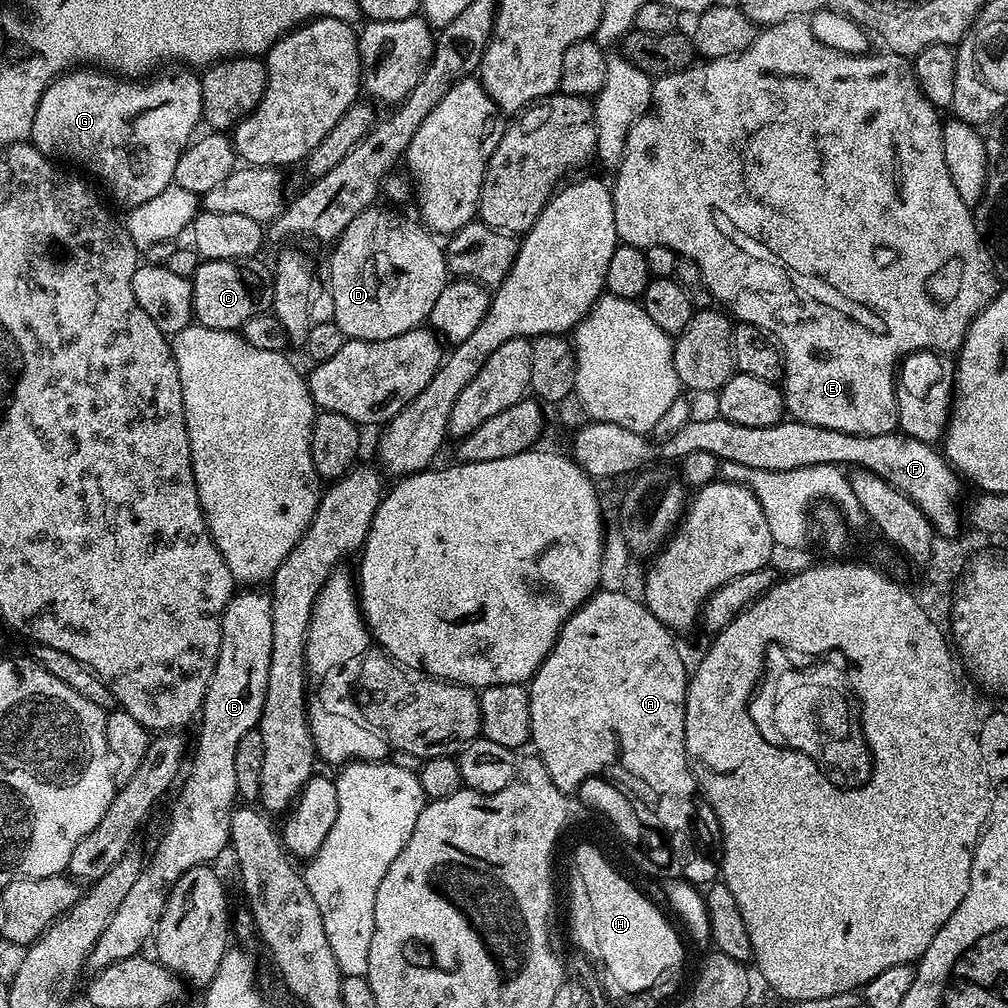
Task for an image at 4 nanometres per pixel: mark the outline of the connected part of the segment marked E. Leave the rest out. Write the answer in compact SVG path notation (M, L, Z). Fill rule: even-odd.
M799 18L782 21L782 23L772 27L765 27L757 35L756 41L747 50L738 53L736 56L696 62L687 68L683 68L681 72L659 77L652 85L651 108L632 123L632 129L626 138L624 156L620 159L614 172L616 184L611 185L612 201L614 202L614 226L616 227L617 237L623 243L633 244L636 248L643 249L650 246L666 246L670 250L674 250L677 257L692 259L697 264L698 269L701 270L702 278L716 302L724 303L725 306L723 305L723 307L739 323L758 326L775 338L782 351L782 391L787 415L793 420L800 420L810 426L822 426L826 430L842 430L846 434L854 434L855 436L877 436L878 434L897 431L895 378L900 361L912 352L955 353L964 345L964 339L969 326L972 325L972 319L996 297L998 291L996 270L992 267L992 259L988 257L988 250L985 248L984 241L980 238L980 232L976 228L976 217L973 209L966 202L962 202L962 198L958 198L958 189L954 187L954 181L950 178L950 170L946 170L946 154L942 154L941 113L922 94L922 90L916 81L913 65L905 57L893 54L872 55L842 53L824 45L814 36L809 25Z

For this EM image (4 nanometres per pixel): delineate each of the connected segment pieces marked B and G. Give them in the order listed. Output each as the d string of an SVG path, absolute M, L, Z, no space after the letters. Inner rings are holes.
M240 590L222 614L220 653L214 674L204 695L202 715L199 717L200 738L192 769L183 777L184 786L172 806L168 829L150 860L138 874L138 882L126 893L122 906L114 910L114 918L94 942L86 961L87 967L99 970L114 962L137 955L144 943L149 943L156 924L168 901L168 890L173 888L190 870L199 864L211 865L230 844L230 818L237 803L234 782L234 750L242 734L259 725L262 706L266 702L266 678L270 678L270 650L274 646L272 625L272 597L264 590ZM244 591L244 592L240 592ZM264 591L264 592L260 592Z
M88 66L65 72L48 85L38 102L32 123L31 144L46 157L84 164L89 172L87 175L97 176L104 183L103 191L108 191L124 210L150 202L150 198L162 194L162 190L173 183L179 156L192 144L198 132L196 127L202 124L200 76L192 70L169 72L172 72L169 76L153 75L143 82L133 82Z

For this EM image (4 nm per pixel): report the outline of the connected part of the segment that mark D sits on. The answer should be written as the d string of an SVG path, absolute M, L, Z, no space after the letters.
M373 206L358 214L331 249L331 315L333 323L337 324L347 339L378 341L419 327L431 315L434 302L438 300L450 276L445 249L441 244L439 246L437 237L423 223L380 207Z

